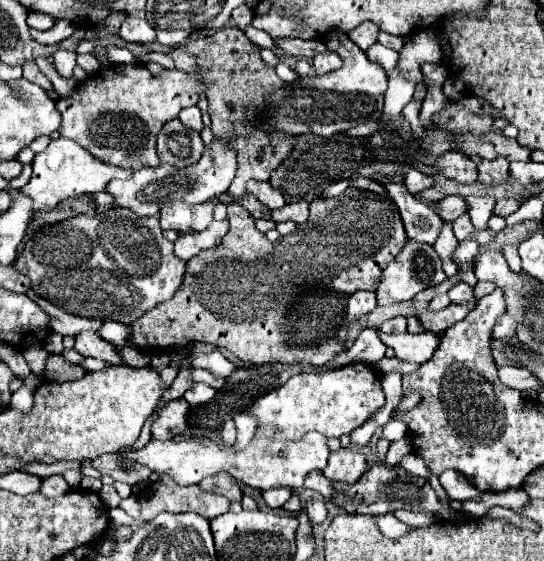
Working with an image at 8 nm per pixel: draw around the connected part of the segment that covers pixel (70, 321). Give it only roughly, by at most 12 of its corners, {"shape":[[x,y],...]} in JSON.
{"shape":[[48,300],[34,302],[50,316],[50,328],[64,336],[100,330],[96,318],[72,316]]}

